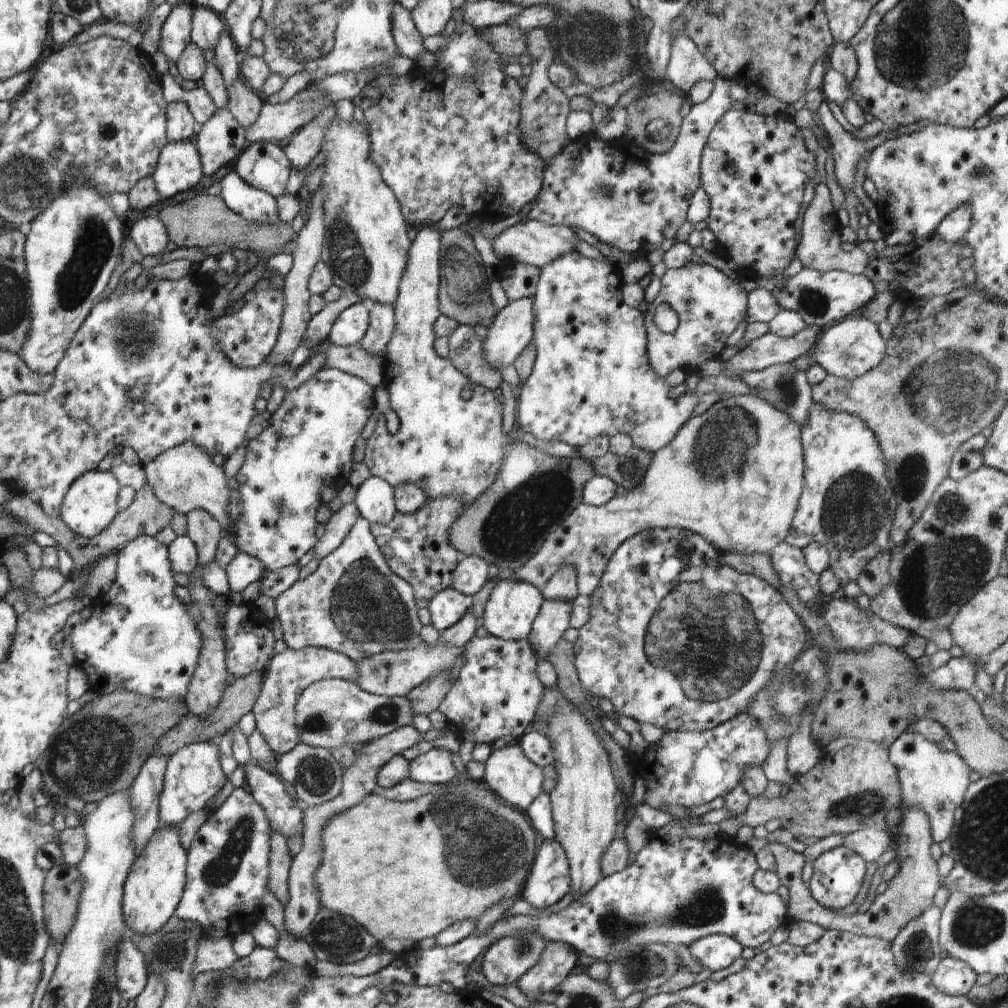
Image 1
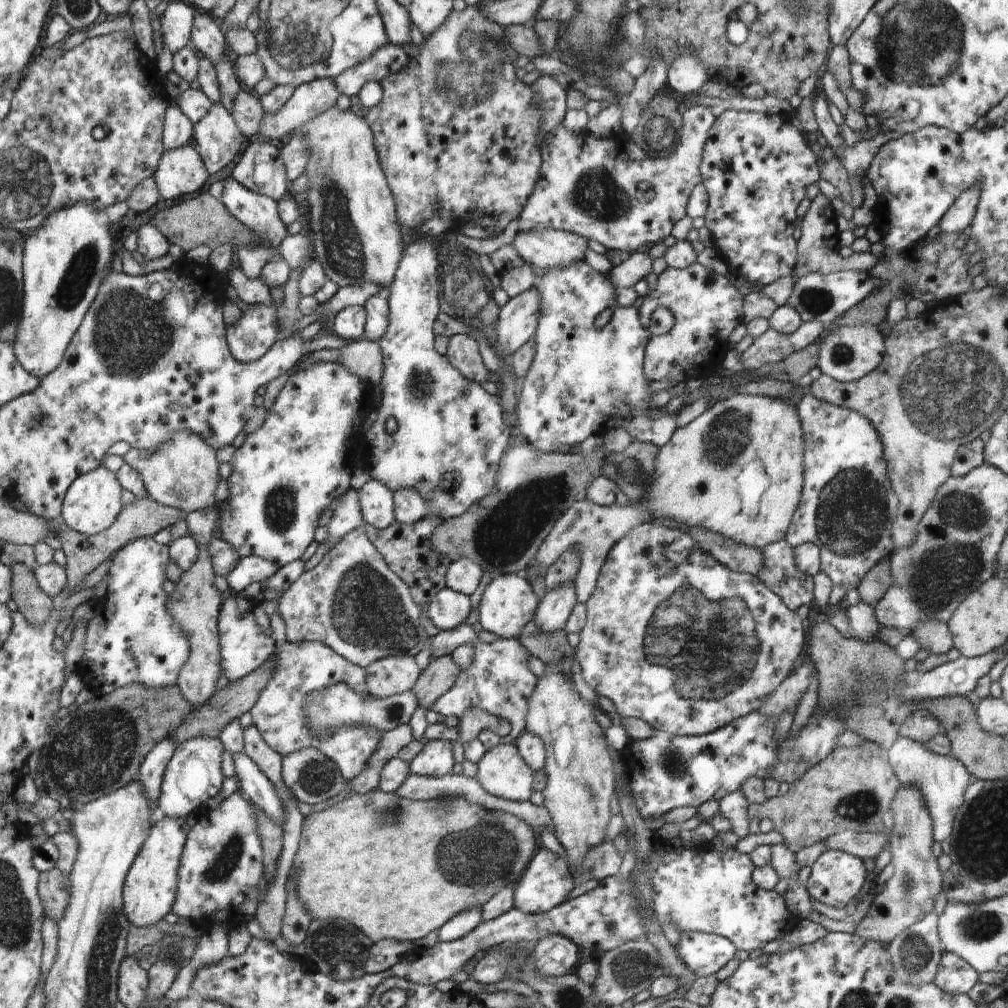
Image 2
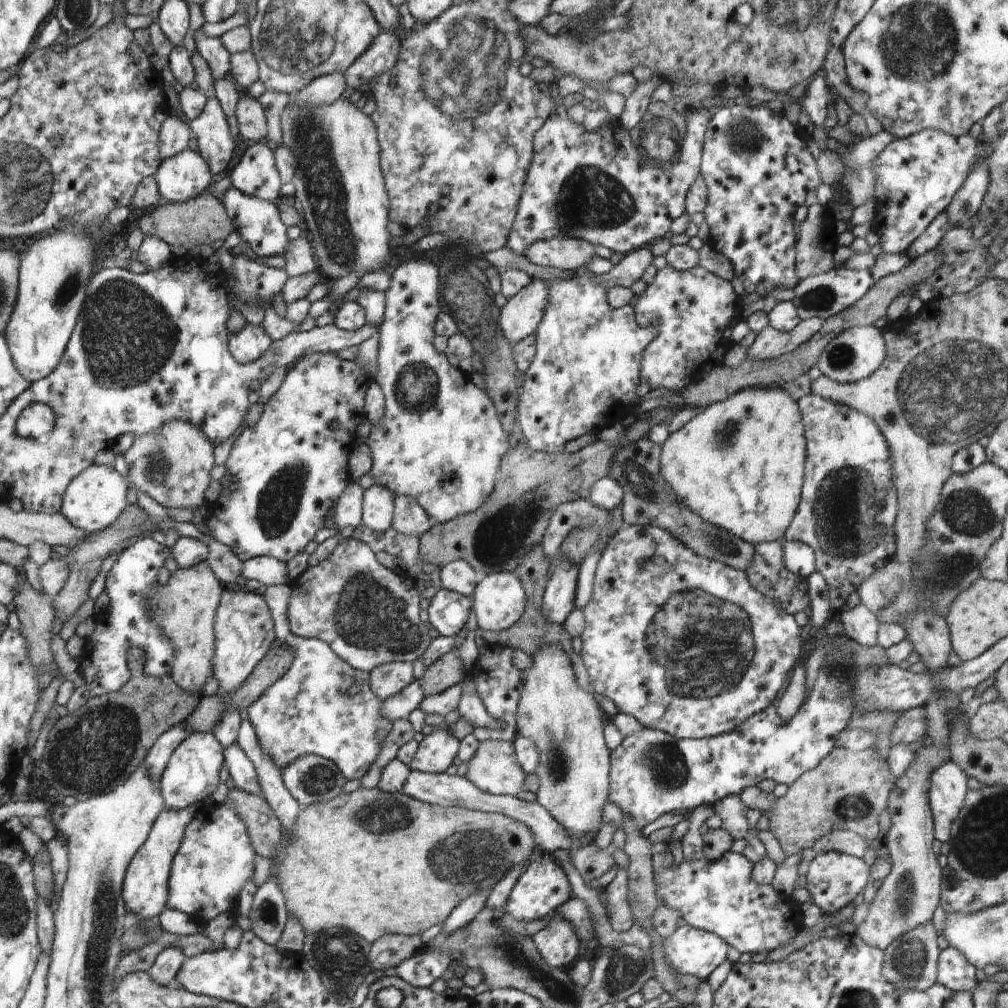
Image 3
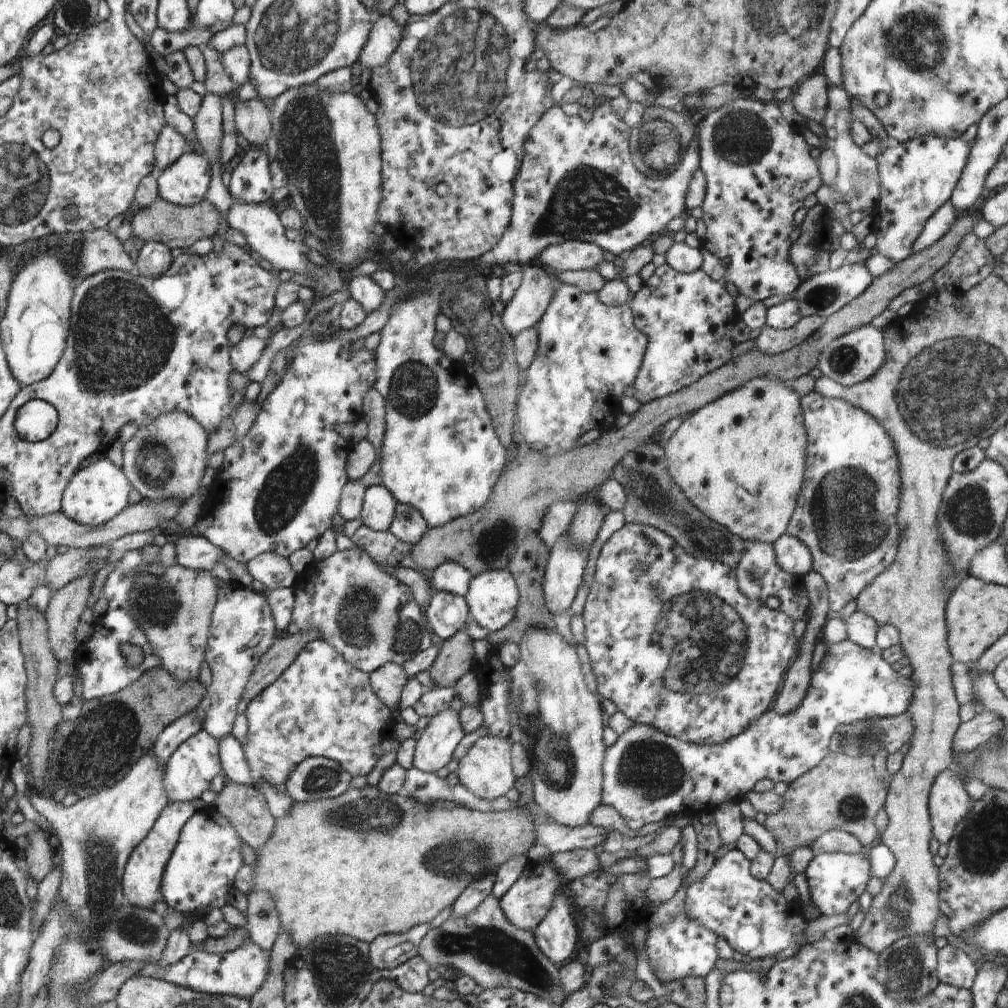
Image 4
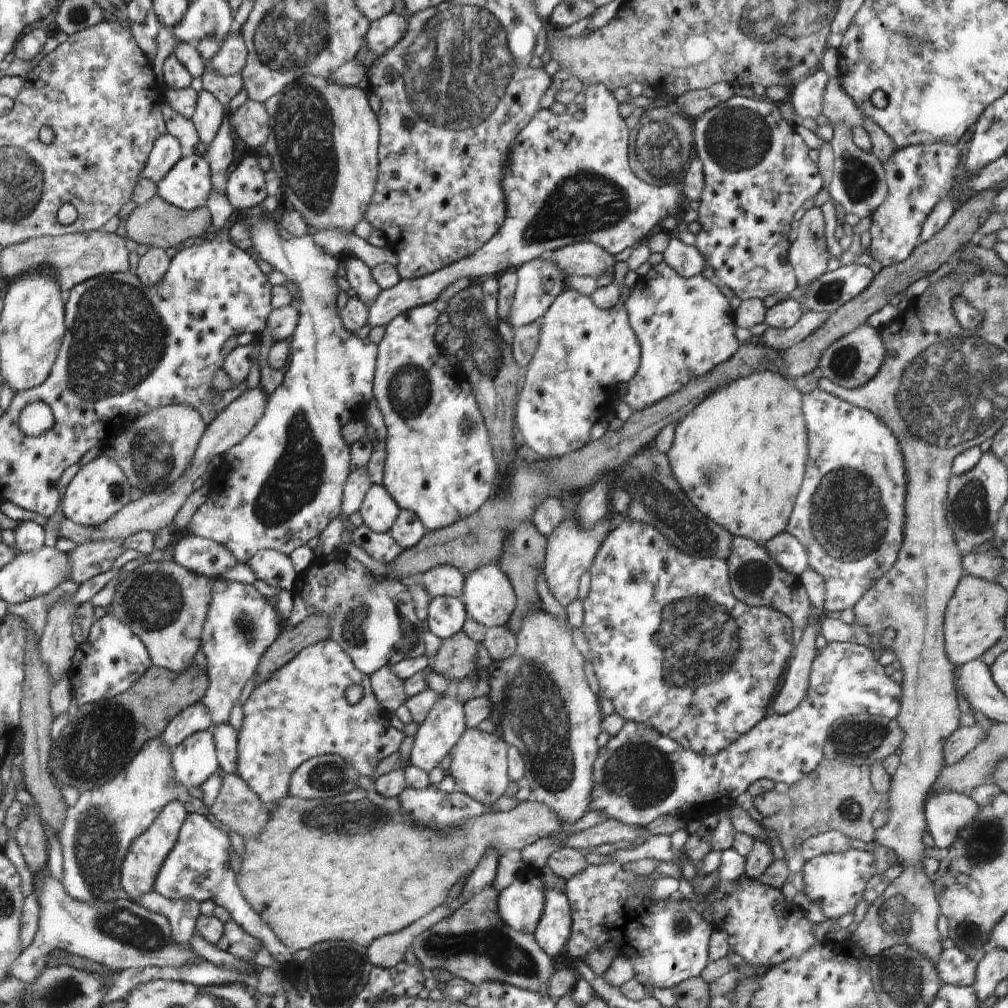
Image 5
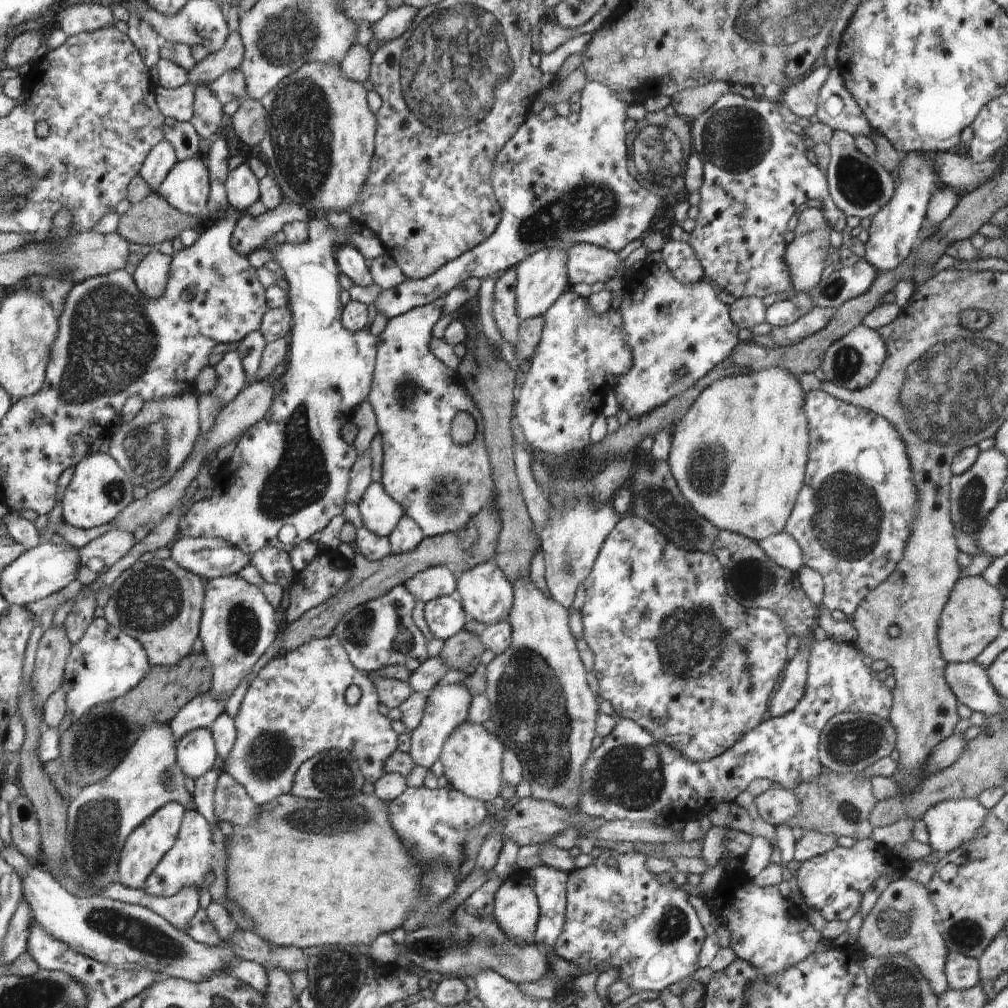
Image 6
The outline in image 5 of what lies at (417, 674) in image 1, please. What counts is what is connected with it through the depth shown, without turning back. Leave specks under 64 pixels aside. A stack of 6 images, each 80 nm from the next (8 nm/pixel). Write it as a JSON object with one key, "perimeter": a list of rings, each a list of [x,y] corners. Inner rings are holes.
{"perimeter":[[[389,665],[378,669],[376,673],[372,673],[369,677],[372,679],[374,694],[377,695],[386,712],[391,715],[408,700],[405,694],[405,681],[398,678],[398,675],[390,670]]]}

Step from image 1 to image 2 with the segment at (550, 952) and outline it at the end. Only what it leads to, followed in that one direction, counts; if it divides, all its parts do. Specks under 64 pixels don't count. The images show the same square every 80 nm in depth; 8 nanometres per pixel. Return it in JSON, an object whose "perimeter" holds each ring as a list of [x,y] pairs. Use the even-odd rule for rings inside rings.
{"perimeter":[[[549,934],[534,943],[535,969],[543,975],[559,977],[568,974],[578,960],[576,943],[567,936]]]}

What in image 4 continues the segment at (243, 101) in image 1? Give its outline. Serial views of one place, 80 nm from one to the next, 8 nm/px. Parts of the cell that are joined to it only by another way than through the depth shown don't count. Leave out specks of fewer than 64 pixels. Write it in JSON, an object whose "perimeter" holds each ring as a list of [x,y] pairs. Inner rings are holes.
{"perimeter":[[[262,99],[236,101],[235,124],[252,147],[264,147],[272,135],[271,114]]]}

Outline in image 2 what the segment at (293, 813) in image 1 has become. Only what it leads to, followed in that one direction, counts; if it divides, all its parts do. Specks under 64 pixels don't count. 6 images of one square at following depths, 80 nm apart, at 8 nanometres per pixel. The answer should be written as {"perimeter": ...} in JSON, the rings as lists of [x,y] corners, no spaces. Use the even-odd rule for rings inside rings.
{"perimeter":[[[242,750],[232,755],[238,791],[283,825],[284,805],[274,785],[262,774],[256,763]]]}

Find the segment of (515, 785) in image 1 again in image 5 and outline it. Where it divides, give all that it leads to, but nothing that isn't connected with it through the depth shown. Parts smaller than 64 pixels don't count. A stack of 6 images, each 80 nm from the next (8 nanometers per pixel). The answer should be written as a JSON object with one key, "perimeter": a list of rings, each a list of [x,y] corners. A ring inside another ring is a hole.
{"perimeter":[[[466,727],[464,734],[453,748],[450,776],[454,779],[455,790],[470,795],[487,808],[500,796],[504,796],[508,786],[509,759],[508,744],[502,737],[496,738],[494,733],[480,732],[477,728]]]}

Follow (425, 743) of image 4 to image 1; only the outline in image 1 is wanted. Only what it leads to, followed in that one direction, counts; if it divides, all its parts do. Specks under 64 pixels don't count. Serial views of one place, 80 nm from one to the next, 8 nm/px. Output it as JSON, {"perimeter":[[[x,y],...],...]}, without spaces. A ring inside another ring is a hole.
{"perimeter":[[[432,747],[428,752],[409,761],[409,777],[419,783],[444,785],[454,776],[452,756],[447,749]]]}

